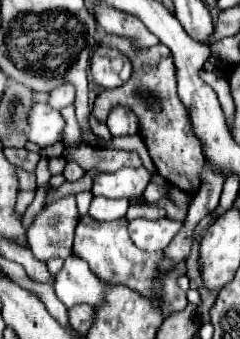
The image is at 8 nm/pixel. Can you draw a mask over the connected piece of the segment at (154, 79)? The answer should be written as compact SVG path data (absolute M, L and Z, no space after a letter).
M106 33L100 39L102 47L120 49L130 63L132 63L132 77L122 87L102 91L94 101L94 115L98 121L106 123L108 113L116 105L128 107L138 117L138 127L142 141L148 147L148 153L156 165L156 171L174 187L182 189L186 195L194 197L200 185L200 169L204 165L204 153L202 143L196 137L192 123L188 121L188 109L182 105L178 93L176 93L176 77L174 77L174 61L170 57L170 49L166 45L156 45L150 49L134 49L134 45L128 41L128 37L118 37Z

